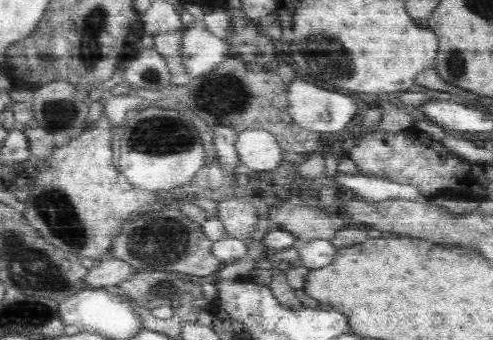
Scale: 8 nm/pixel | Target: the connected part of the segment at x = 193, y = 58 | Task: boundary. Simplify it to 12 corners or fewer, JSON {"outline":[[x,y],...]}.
{"outline":[[202,22],[184,31],[181,52],[189,77],[231,58],[229,42]]}

